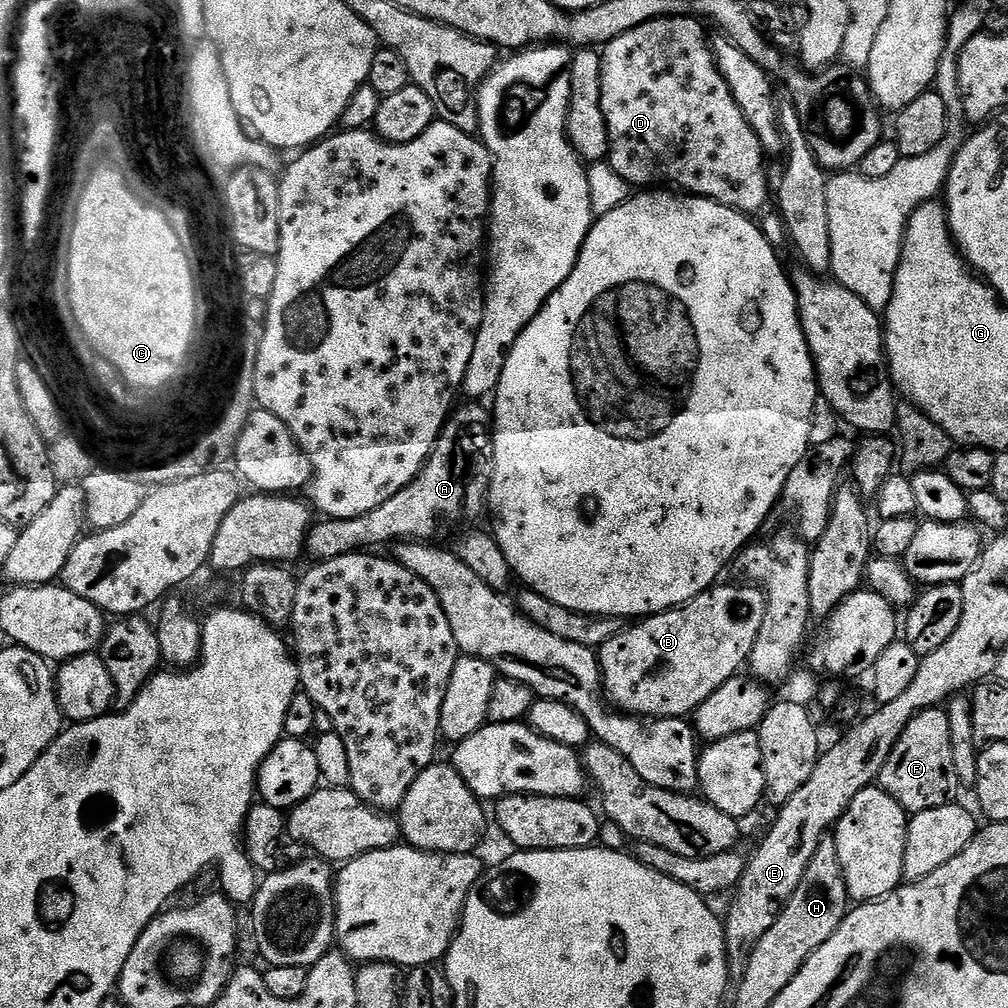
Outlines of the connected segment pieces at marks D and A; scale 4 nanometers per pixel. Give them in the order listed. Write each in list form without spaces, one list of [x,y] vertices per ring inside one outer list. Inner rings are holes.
[[[691,15],[663,16],[657,20],[646,22],[642,26],[634,26],[634,30],[626,30],[618,38],[602,48],[602,114],[606,114],[606,130],[608,131],[607,163],[611,164],[630,186],[667,186],[679,190],[689,196],[704,196],[707,200],[716,200],[720,204],[730,206],[736,212],[745,214],[763,213],[770,204],[770,188],[768,192],[768,172],[764,169],[766,157],[760,140],[750,130],[738,102],[734,102],[734,94],[730,94],[730,86],[726,86],[724,76],[718,70],[716,59],[712,57],[712,45],[709,37],[704,37],[705,25]]]
[[[461,403],[445,420],[424,469],[416,475],[414,482],[410,482],[410,486],[398,490],[390,502],[382,502],[382,506],[358,518],[320,518],[313,523],[306,545],[307,555],[312,555],[313,561],[338,558],[361,550],[376,550],[379,544],[428,542],[439,530],[440,520],[448,524],[468,524],[485,515],[488,488],[492,484],[492,457],[487,451],[476,452],[476,448],[489,443],[490,412],[479,408],[476,405],[479,403],[464,403],[468,404]]]

